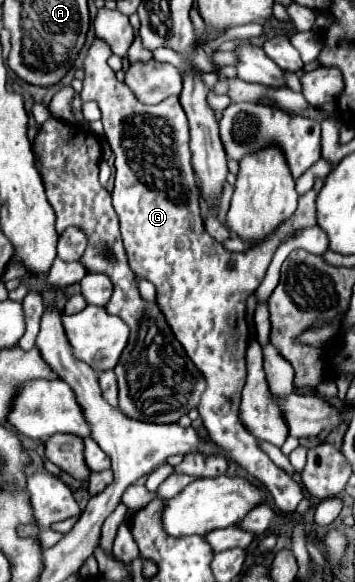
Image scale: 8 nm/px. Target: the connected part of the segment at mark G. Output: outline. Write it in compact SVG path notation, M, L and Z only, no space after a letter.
M95 39L87 51L87 57L83 61L83 101L97 101L101 109L101 121L105 127L107 143L111 145L115 153L115 189L113 189L113 209L121 223L121 237L125 251L129 255L129 267L131 271L147 279L157 289L157 305L165 313L165 319L169 327L173 329L177 341L183 345L185 353L191 357L195 367L205 377L207 389L199 403L199 415L201 421L209 433L209 439L221 449L221 453L227 457L229 463L239 465L245 469L251 477L259 479L271 493L275 505L281 511L295 511L299 501L303 499L301 485L287 475L283 469L279 469L267 453L259 447L259 439L253 437L239 419L239 403L241 403L241 389L245 385L247 377L247 365L245 365L245 353L249 347L249 325L245 321L245 301L247 295L251 295L259 283L263 281L263 275L271 263L271 255L275 253L275 247L293 231L315 225L315 191L307 191L299 197L299 207L283 223L271 237L267 235L261 245L255 249L243 251L243 253L231 253L217 241L213 241L201 221L199 215L199 189L195 185L195 175L191 167L191 151L189 151L189 125L187 117L183 113L183 107L179 103L179 97L167 97L159 105L143 105L135 99L133 91L115 79L115 71L107 65L107 59L111 57L111 49L105 41Z

